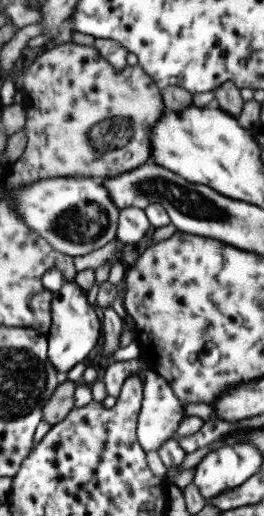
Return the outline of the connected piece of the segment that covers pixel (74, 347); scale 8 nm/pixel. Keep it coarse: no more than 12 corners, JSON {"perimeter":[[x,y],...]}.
{"perimeter":[[75,279],[51,299],[48,357],[59,377],[85,362],[102,336]]}

